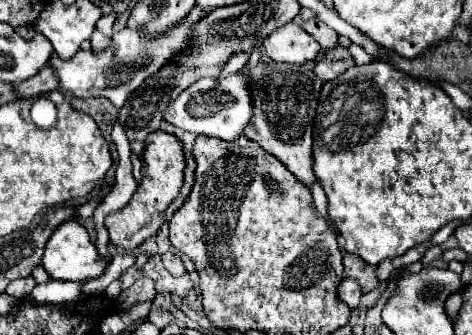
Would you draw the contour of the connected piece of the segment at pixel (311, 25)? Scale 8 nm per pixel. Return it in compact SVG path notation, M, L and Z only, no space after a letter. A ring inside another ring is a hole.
M317 17L305 21L305 23L303 23L303 29L305 29L305 31L311 31L311 35L313 35L315 41L321 45L323 51L329 51L329 49L333 49L333 47L339 45L339 33L333 31L329 25L321 23Z

